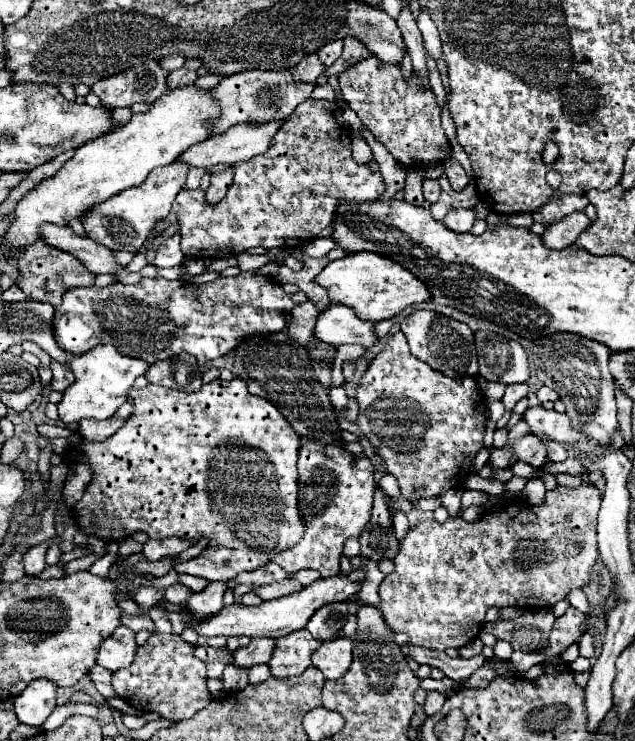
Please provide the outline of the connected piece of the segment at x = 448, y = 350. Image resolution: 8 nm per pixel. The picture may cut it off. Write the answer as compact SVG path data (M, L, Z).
M416 309L412 311L400 325L402 333L408 339L410 353L420 361L428 363L432 369L442 371L446 377L458 375L476 375L478 373L478 359L476 359L476 345L474 345L474 331L460 321L454 321L446 315Z

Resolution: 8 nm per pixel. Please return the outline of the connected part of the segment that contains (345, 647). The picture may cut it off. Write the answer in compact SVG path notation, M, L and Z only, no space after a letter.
M348 637L326 641L314 651L312 663L324 673L326 679L338 679L348 671L352 663L352 647L354 641Z

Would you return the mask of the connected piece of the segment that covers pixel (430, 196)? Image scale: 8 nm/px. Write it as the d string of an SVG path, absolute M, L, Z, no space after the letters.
M424 179L422 191L424 191L424 199L426 199L428 203L436 203L438 197L440 197L440 185L438 185L436 179Z

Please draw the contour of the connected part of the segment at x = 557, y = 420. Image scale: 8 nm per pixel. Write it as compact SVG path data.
M536 405L524 413L524 421L530 425L530 431L542 439L548 437L558 443L580 443L582 451L590 451L594 447L594 443L590 443L580 431L568 425L566 415L560 415L554 409L546 411Z

